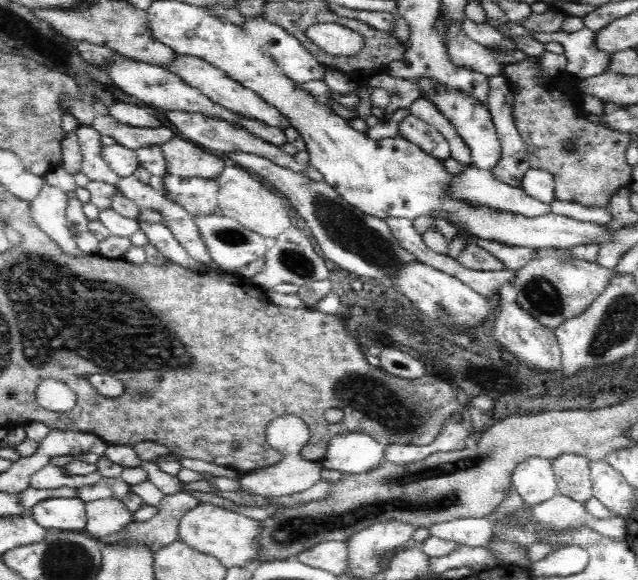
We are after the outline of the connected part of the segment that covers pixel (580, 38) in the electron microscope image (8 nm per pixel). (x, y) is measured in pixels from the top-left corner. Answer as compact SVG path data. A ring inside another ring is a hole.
M586 27L576 32L565 32L562 29L555 33L531 32L533 38L541 43L557 42L564 47L567 58L566 72L577 80L601 75L609 69L612 53L597 46L596 31Z

